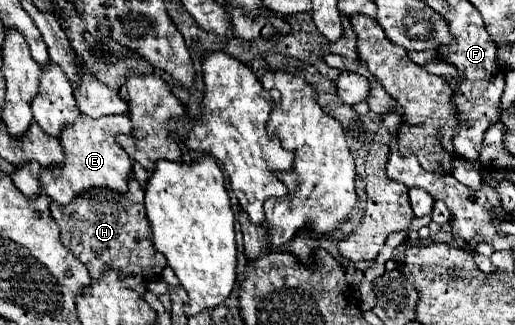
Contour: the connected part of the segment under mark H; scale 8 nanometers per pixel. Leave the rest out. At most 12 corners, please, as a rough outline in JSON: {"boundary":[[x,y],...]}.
{"boundary":[[144,189],[50,205],[64,247],[98,279],[158,279]]}

